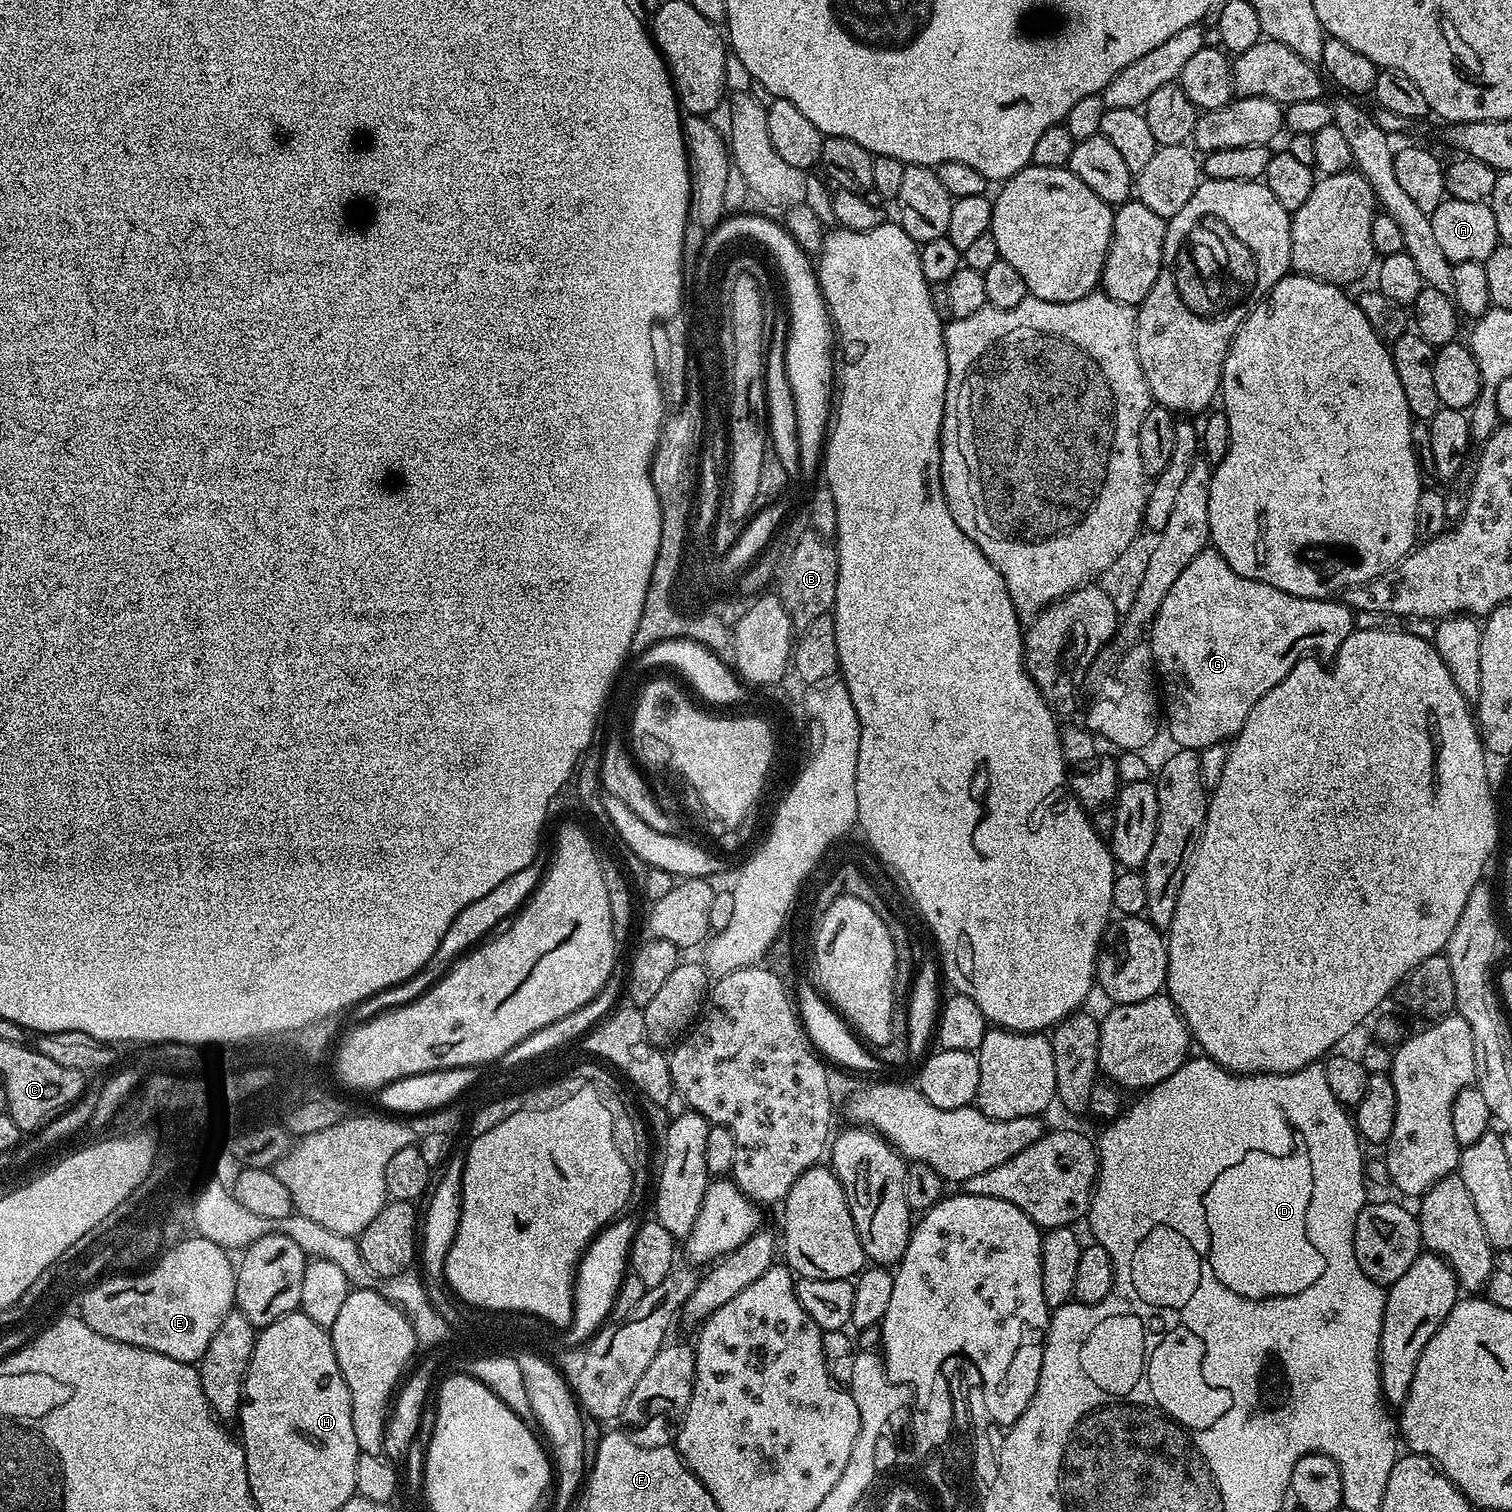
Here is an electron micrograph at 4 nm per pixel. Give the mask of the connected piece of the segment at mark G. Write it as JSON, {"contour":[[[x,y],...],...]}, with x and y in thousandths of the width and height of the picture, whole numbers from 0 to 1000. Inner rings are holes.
{"contour":[[[806,364],[794,365],[769,396],[768,402],[761,413],[764,444],[769,453],[769,462],[772,462],[771,479],[774,485],[781,495],[789,496],[814,490],[821,483],[832,462],[843,456],[859,437],[870,432],[868,431],[870,429],[886,429],[895,417],[896,405],[886,396],[867,397],[851,393],[851,390],[816,380]]]}

